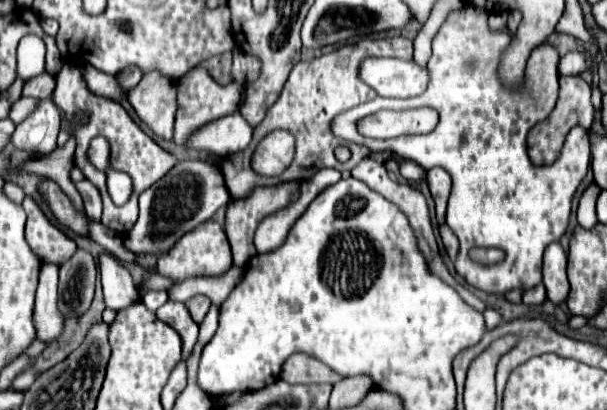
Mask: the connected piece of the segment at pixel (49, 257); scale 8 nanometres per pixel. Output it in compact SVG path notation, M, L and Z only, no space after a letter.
M26 196L22 202L28 222L26 222L26 240L32 250L40 256L42 262L64 264L77 250L77 244L58 226L54 226L42 208L34 202L32 196Z

